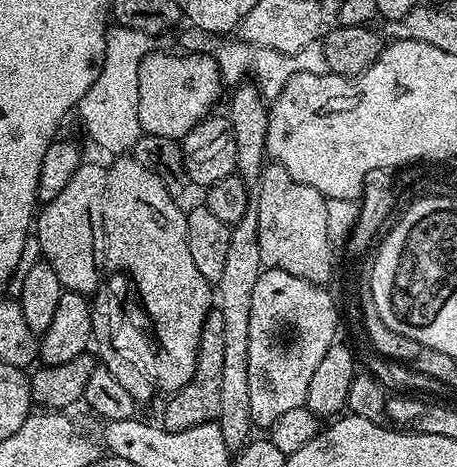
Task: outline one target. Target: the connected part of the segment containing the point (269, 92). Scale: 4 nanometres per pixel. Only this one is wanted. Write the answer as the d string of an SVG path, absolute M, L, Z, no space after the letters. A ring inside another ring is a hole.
M189 21L181 24L175 36L180 47L178 49L187 54L210 52L217 63L217 68L220 70L222 83L229 88L236 87L244 79L242 77L247 68L251 67L256 79L253 80L260 94L264 99L275 100L278 94L282 92L283 86L297 73L307 72L320 76L330 73L327 60L325 60L324 48L320 41L305 46L303 50L297 51L295 55L287 55L283 54L282 51L271 50L269 47L255 47L253 45L247 47L245 42L239 38L229 40L233 38L207 33Z

